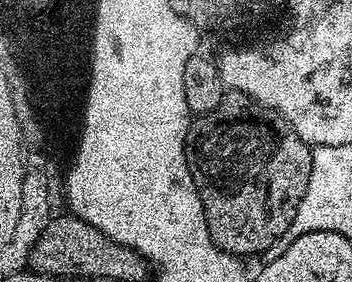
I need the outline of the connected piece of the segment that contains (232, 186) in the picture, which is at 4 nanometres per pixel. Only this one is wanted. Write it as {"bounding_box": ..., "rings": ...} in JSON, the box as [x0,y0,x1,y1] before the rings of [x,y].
{"bounding_box":[186,91,312,259],"rings":[[[233,91],[223,92],[220,103],[212,111],[195,116],[190,123],[190,129],[186,132],[186,166],[190,169],[190,174],[194,180],[196,191],[200,195],[200,203],[204,207],[204,219],[208,223],[210,237],[214,244],[226,253],[232,253],[239,259],[246,259],[249,253],[263,253],[269,250],[276,239],[286,236],[288,227],[296,215],[296,207],[300,207],[300,199],[304,199],[304,191],[308,191],[308,175],[312,175],[312,149],[306,144],[296,131],[284,118],[273,109],[266,109],[260,103],[256,103],[248,95],[235,93]]]}

